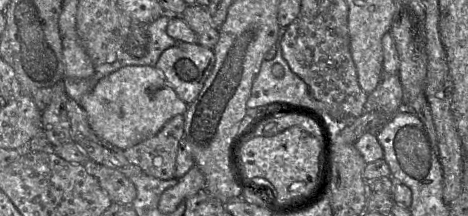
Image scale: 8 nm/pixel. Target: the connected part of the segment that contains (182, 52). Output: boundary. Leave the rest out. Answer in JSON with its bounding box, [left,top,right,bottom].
[155,42,215,104]

